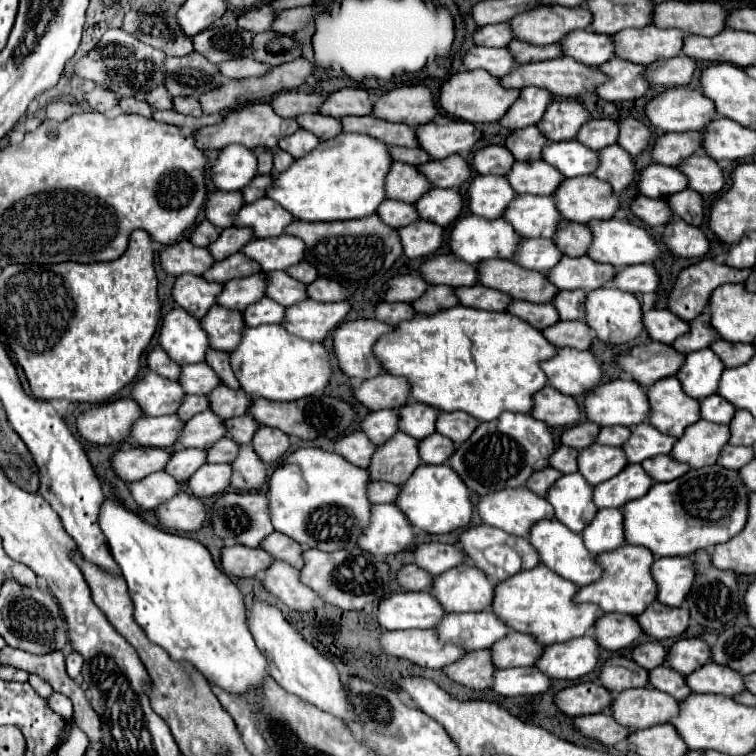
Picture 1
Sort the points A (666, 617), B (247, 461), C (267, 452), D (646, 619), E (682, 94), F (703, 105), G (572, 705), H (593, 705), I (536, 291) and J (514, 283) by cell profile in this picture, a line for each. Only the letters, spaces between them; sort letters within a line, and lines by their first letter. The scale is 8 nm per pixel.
A D
B
C
E F
G H
I J

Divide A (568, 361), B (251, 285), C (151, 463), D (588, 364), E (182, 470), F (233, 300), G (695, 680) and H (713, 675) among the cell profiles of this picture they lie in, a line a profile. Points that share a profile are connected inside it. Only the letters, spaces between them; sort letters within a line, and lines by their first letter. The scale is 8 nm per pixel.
A D
B F
C
E
G H

